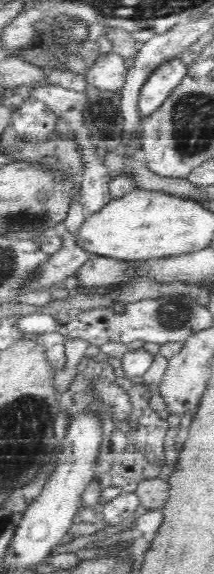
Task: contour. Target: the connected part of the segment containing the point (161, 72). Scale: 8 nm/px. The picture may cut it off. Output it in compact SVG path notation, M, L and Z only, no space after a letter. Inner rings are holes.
M181 53L166 56L161 63L155 63L150 68L149 75L141 83L138 95L138 109L147 116L157 109L157 105L173 91L173 87L187 75L187 66L181 58Z

